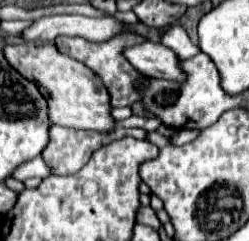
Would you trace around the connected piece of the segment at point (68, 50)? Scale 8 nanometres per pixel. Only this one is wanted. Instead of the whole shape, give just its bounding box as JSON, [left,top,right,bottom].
[55,33,147,107]

